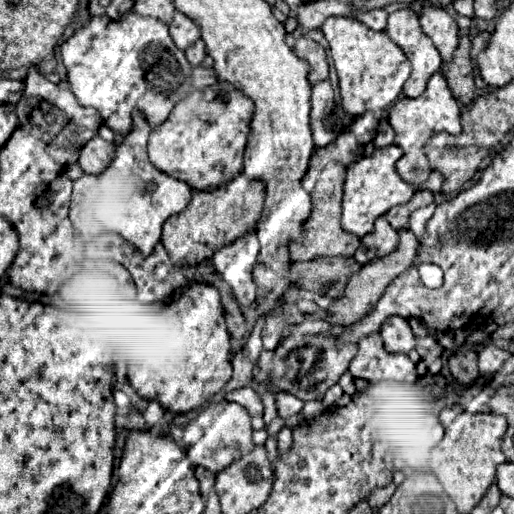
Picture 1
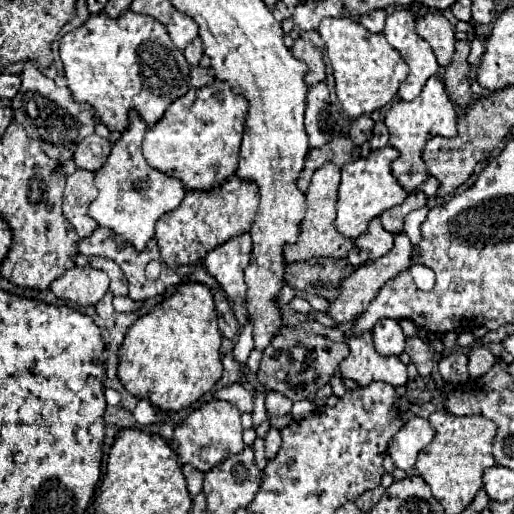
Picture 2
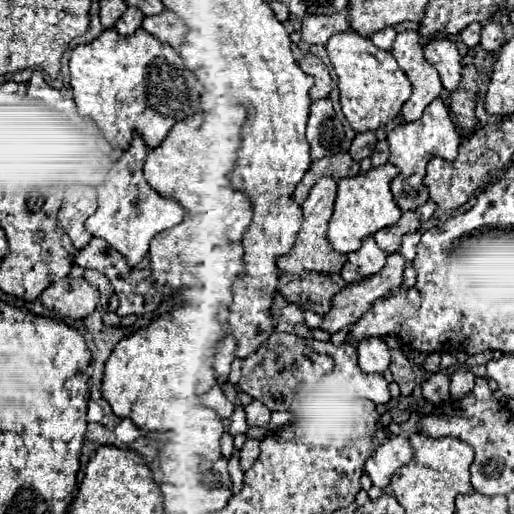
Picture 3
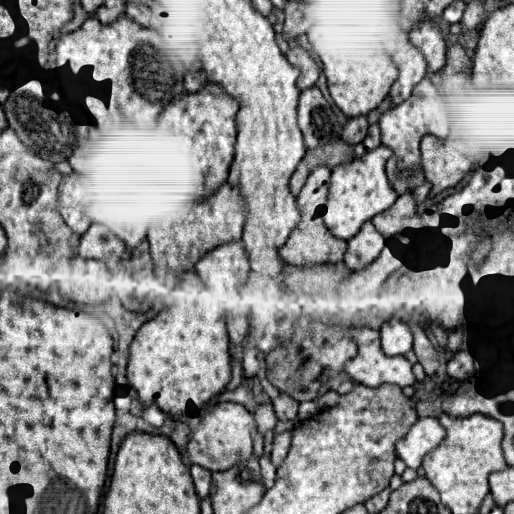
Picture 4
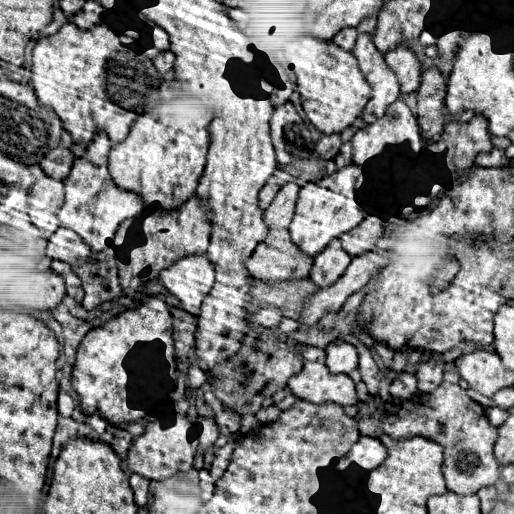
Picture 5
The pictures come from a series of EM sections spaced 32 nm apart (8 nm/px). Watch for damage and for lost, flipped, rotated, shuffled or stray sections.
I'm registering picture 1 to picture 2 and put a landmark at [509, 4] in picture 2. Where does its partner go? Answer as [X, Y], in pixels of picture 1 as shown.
[511, 0]

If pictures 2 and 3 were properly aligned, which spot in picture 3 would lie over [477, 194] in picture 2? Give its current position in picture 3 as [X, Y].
[473, 218]

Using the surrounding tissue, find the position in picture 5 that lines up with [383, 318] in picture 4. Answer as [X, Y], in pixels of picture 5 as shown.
[329, 338]

